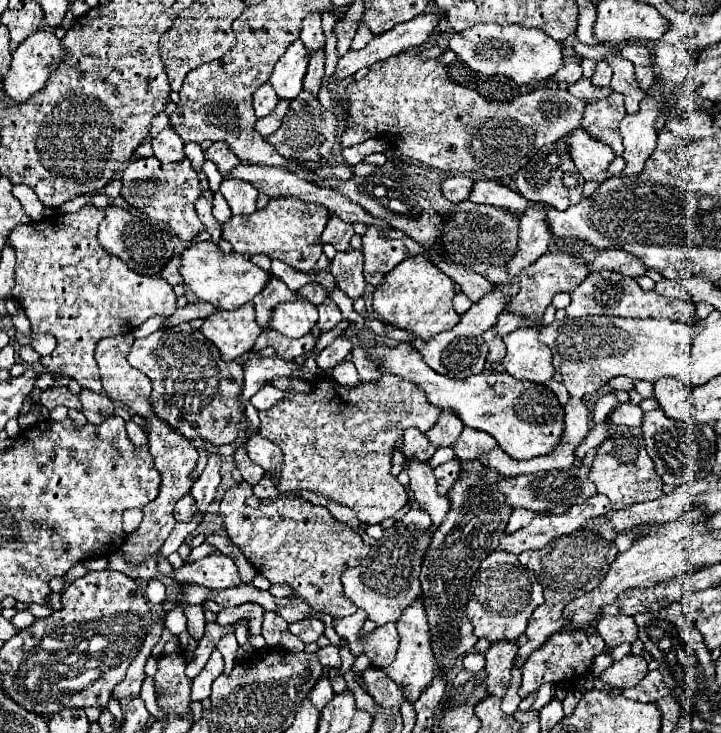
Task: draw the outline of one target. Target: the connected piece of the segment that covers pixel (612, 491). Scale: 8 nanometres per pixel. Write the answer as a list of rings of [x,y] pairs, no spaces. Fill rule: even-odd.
[[[616,426],[616,432],[602,442],[590,468],[590,480],[596,484],[600,494],[610,498],[614,510],[622,510],[636,502],[656,500],[662,496],[662,486],[664,486],[654,470],[652,458],[646,454],[646,444],[642,442],[642,430],[628,426]]]

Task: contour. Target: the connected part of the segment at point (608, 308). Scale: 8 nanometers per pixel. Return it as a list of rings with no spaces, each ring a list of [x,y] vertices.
[[[598,272],[598,274],[588,274],[586,280],[572,292],[572,302],[566,308],[568,316],[594,316],[594,314],[618,314],[618,316],[632,316],[632,318],[648,318],[648,316],[658,316],[658,318],[670,318],[670,320],[680,320],[686,324],[696,324],[696,306],[692,302],[682,302],[682,300],[670,300],[654,290],[642,290],[638,282],[632,276],[624,276],[618,272]]]

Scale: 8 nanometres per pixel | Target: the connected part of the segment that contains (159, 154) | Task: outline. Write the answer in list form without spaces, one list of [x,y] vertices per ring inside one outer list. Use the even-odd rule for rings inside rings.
[[[164,128],[156,138],[150,140],[154,156],[160,162],[176,162],[182,160],[184,154],[184,142],[182,138],[178,138],[178,134],[172,128]]]

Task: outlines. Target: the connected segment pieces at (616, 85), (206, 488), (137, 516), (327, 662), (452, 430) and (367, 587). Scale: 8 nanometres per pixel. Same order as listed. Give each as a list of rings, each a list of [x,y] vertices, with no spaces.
[[[610,46],[610,50],[612,52],[606,56],[606,62],[614,70],[610,88],[614,92],[624,94],[624,98],[626,98],[626,114],[634,114],[634,112],[640,110],[640,100],[646,96],[646,92],[640,90],[640,86],[636,82],[634,66],[620,56],[620,52],[618,52],[616,46]]]
[[[210,454],[208,458],[208,466],[204,468],[204,472],[200,474],[200,478],[194,482],[190,494],[196,502],[196,508],[194,512],[198,514],[204,514],[208,504],[214,500],[216,496],[216,488],[220,484],[220,456],[218,454]]]
[[[140,508],[126,510],[126,514],[124,514],[124,532],[126,532],[126,534],[134,532],[134,530],[140,526],[142,516],[144,516],[144,514],[142,514],[142,510],[140,510]]]
[[[336,646],[320,648],[318,650],[318,656],[320,656],[324,668],[338,668],[340,666],[340,654],[338,654],[338,648]]]
[[[442,410],[438,422],[426,432],[426,436],[432,444],[444,448],[444,446],[452,446],[458,440],[462,428],[464,426],[462,426],[460,418],[454,418],[454,414],[450,414],[450,410]]]
[[[410,508],[400,520],[394,522],[392,528],[384,530],[384,536],[372,546],[372,550],[358,566],[342,574],[344,594],[358,608],[366,610],[368,618],[378,626],[386,622],[398,622],[402,610],[422,594],[418,574],[422,558],[430,546],[430,538],[430,514]]]

